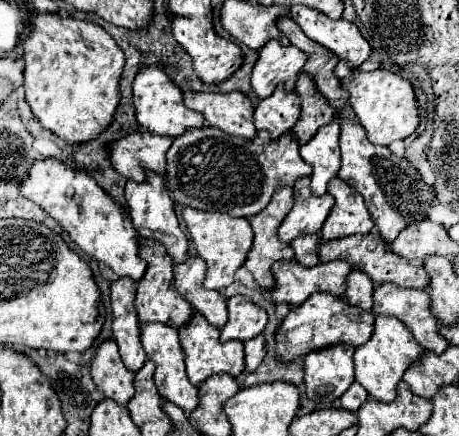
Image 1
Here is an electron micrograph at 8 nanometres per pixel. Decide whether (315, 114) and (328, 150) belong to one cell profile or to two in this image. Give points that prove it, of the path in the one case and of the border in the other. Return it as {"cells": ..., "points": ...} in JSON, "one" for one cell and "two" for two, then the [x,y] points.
{"cells":"two","points":[[301,146],[306,145],[324,125],[338,117]]}

